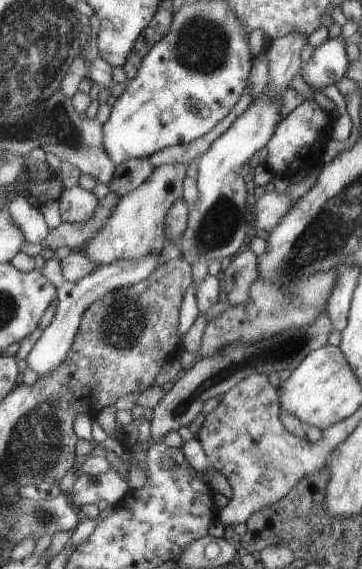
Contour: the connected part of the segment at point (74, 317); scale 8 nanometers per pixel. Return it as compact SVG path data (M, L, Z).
M160 252L158 254L146 254L144 258L138 260L114 260L110 264L98 265L92 274L72 282L63 279L59 268L60 261L56 256L52 256L49 260L44 260L40 273L52 285L56 286L57 306L50 324L42 330L38 340L34 342L30 352L24 358L27 367L36 373L37 378L46 376L48 372L54 372L60 366L60 362L64 360L66 352L68 352L72 344L74 334L76 334L80 322L80 316L88 308L88 305L96 302L96 300L100 300L106 292L112 292L116 288L140 282L158 266L156 260L159 255Z

